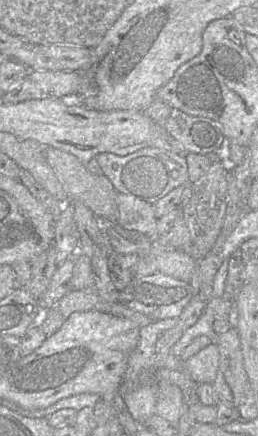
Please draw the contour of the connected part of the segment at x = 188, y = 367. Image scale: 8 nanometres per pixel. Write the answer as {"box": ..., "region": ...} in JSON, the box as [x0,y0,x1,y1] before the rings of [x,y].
{"box":[182,344,219,384],"region":[[[210,344],[182,363],[189,376],[198,384],[212,383],[219,368],[219,349]]]}

